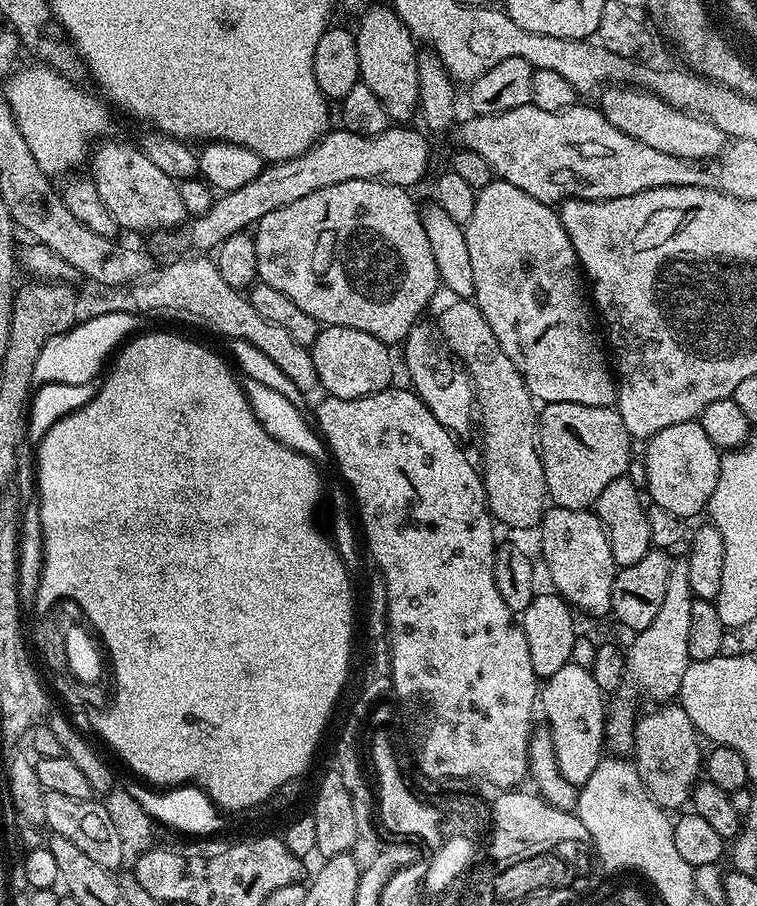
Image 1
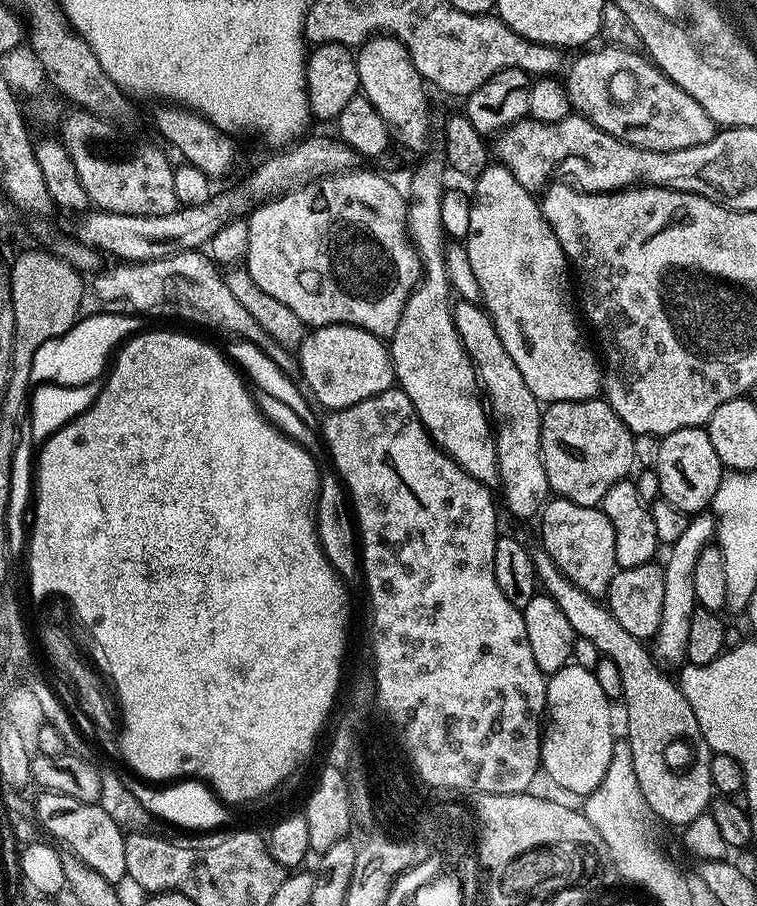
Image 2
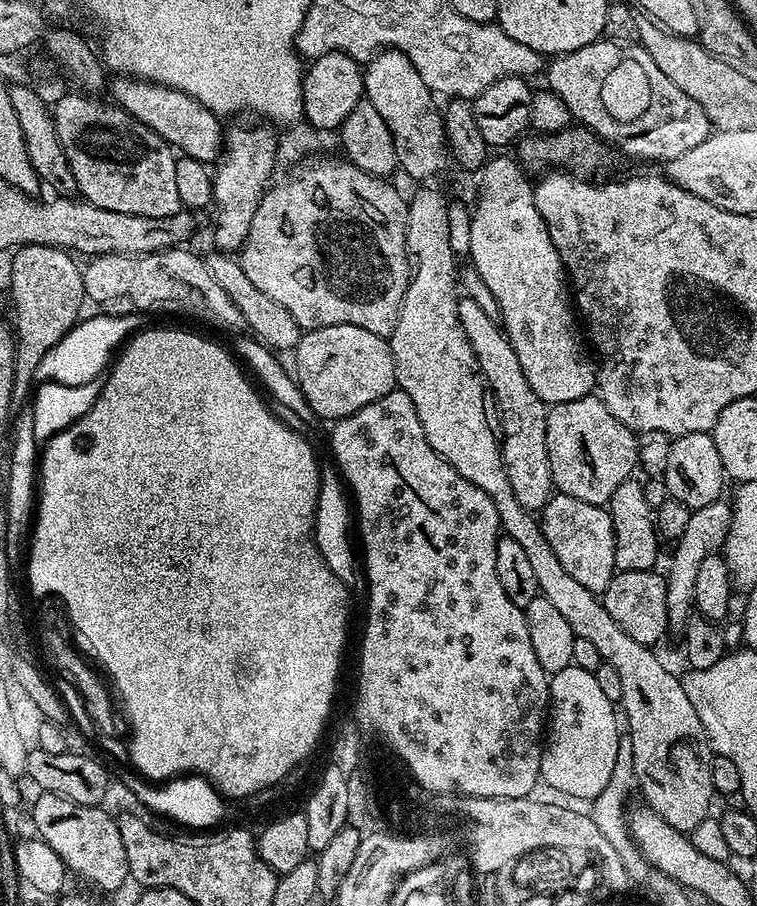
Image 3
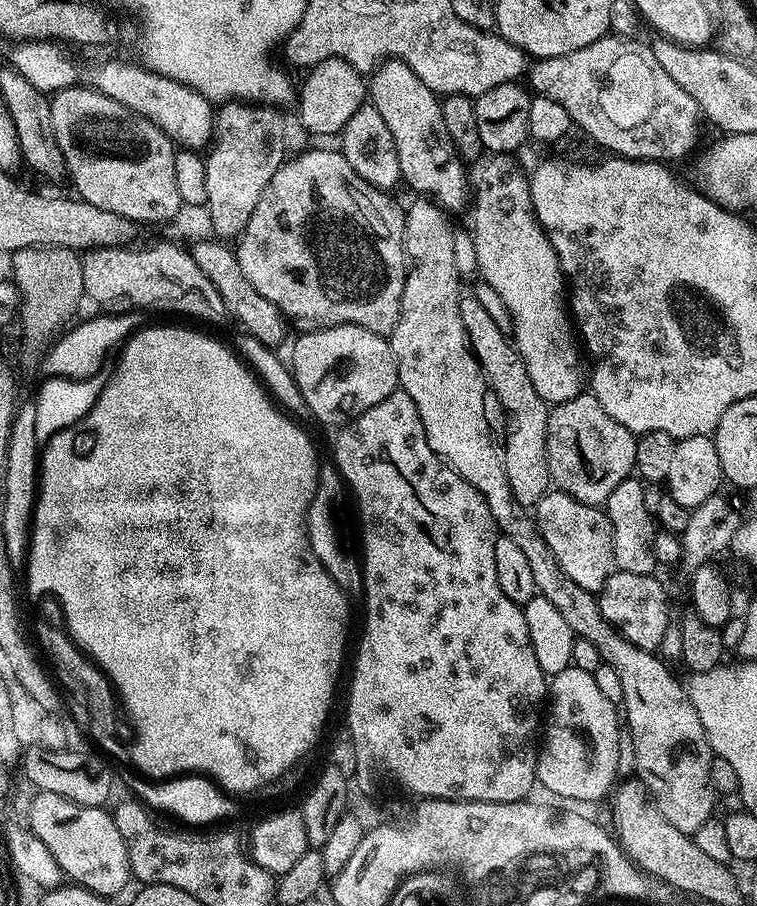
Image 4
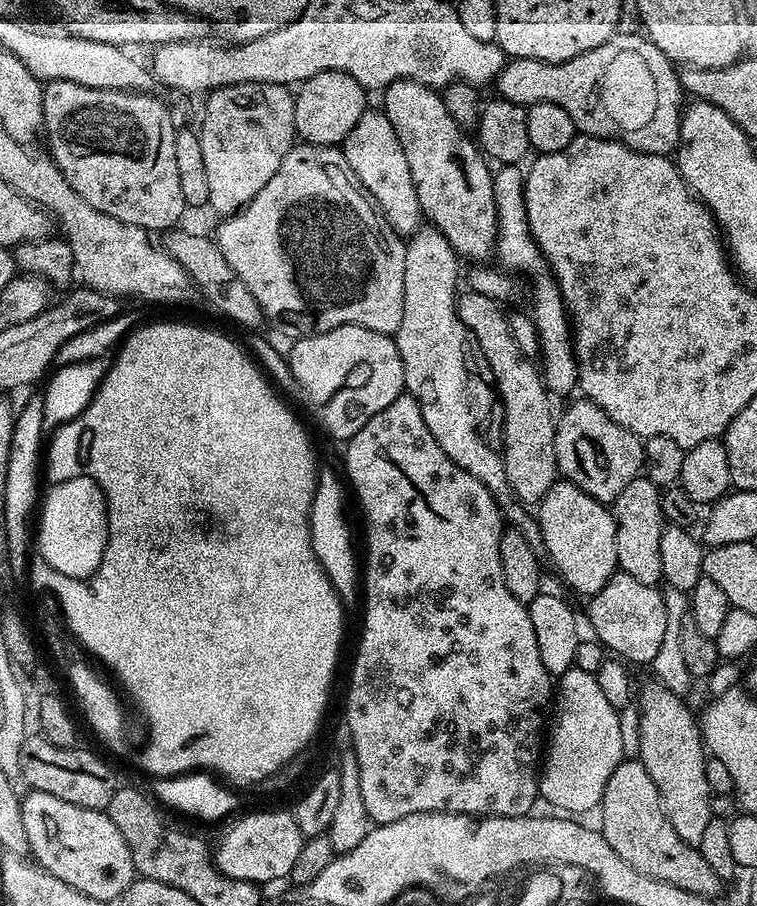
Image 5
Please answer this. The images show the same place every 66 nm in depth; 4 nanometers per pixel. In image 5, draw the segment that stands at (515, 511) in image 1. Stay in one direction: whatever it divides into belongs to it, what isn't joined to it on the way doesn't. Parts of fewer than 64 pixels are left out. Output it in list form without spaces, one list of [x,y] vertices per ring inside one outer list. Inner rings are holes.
[[[464,290],[459,293],[456,309],[462,318],[462,322],[474,334],[478,346],[482,346],[482,354],[486,354],[486,362],[492,371],[495,391],[498,393],[498,404],[504,407],[504,448],[502,455],[506,466],[506,478],[510,478],[512,493],[517,500],[528,506],[539,505],[550,490],[550,486],[558,479],[556,467],[556,455],[554,454],[554,434],[556,433],[557,417],[552,416],[552,404],[550,393],[544,386],[542,373],[535,363],[519,349],[518,343],[511,336],[509,319],[500,310],[501,305],[491,300],[486,294]]]

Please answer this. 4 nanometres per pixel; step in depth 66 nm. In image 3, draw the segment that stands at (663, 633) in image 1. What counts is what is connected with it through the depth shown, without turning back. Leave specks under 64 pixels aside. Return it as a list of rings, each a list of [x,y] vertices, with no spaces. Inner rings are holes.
[[[724,502],[707,504],[695,509],[682,533],[682,538],[675,541],[672,561],[666,571],[666,606],[668,607],[668,627],[672,630],[682,630],[686,626],[688,617],[694,612],[694,578],[698,578],[698,566],[702,566],[702,558],[713,555],[723,549],[724,539],[732,521],[732,511]]]

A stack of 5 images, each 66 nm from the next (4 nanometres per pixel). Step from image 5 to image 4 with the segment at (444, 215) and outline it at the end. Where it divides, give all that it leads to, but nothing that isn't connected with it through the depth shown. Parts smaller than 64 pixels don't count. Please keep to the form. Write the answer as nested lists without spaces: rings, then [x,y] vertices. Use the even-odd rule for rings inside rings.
[[[385,61],[371,73],[370,102],[378,114],[382,114],[394,138],[401,181],[449,214],[462,211],[468,204],[468,172],[464,169],[465,161],[446,132],[441,97],[432,92],[410,66],[400,61]]]

